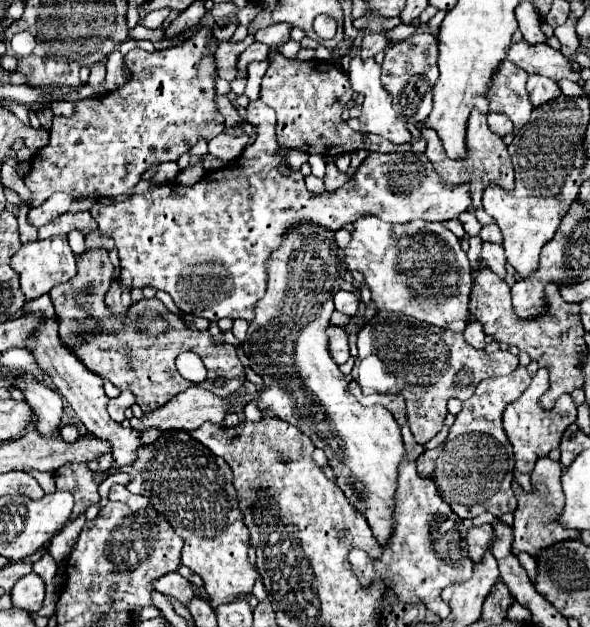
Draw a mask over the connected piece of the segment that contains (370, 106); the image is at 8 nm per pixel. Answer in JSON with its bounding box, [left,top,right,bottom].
[346,39,410,143]

